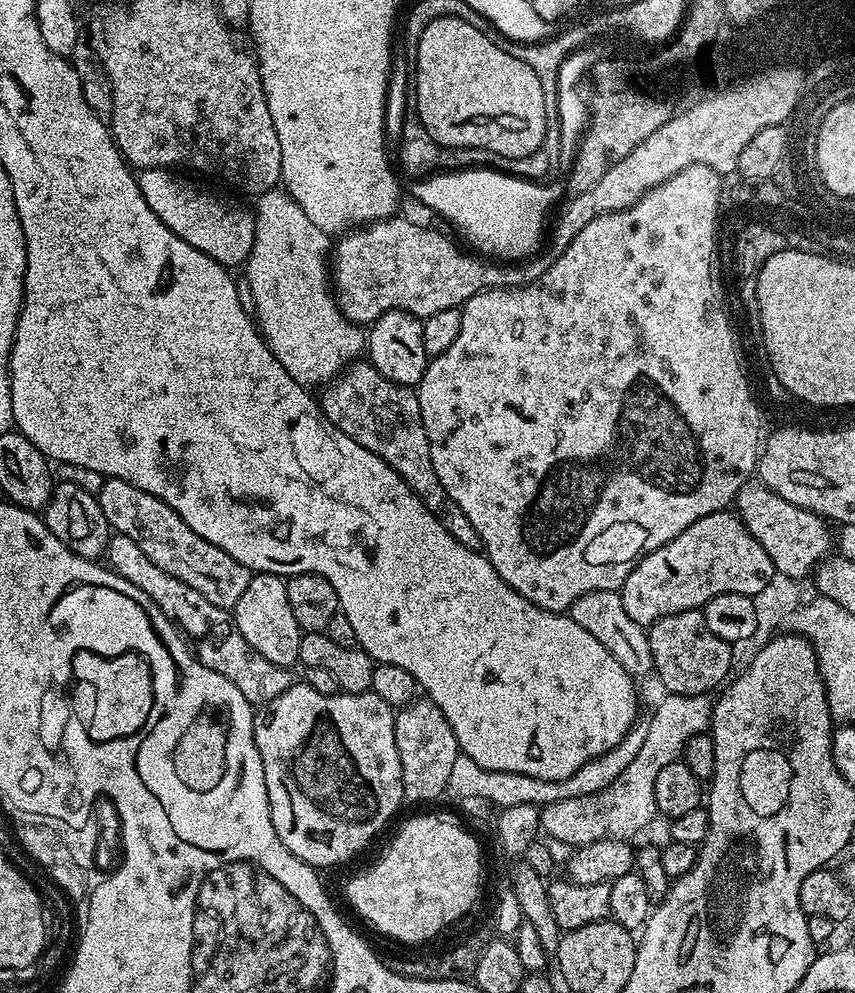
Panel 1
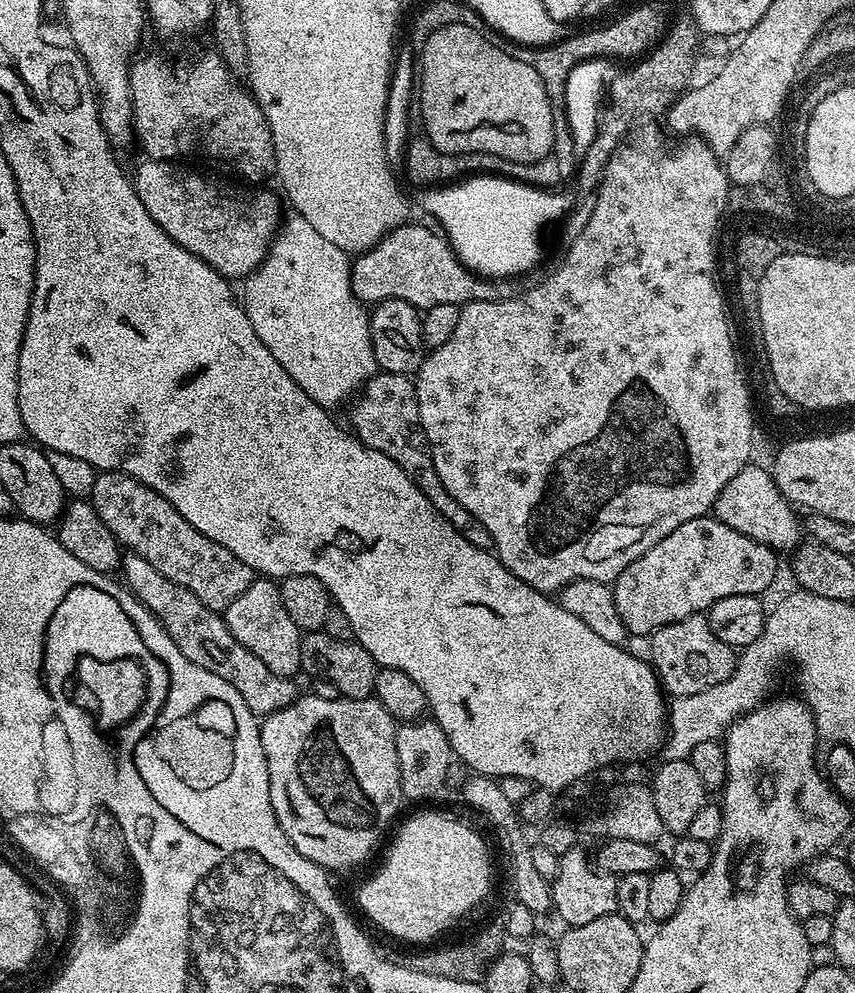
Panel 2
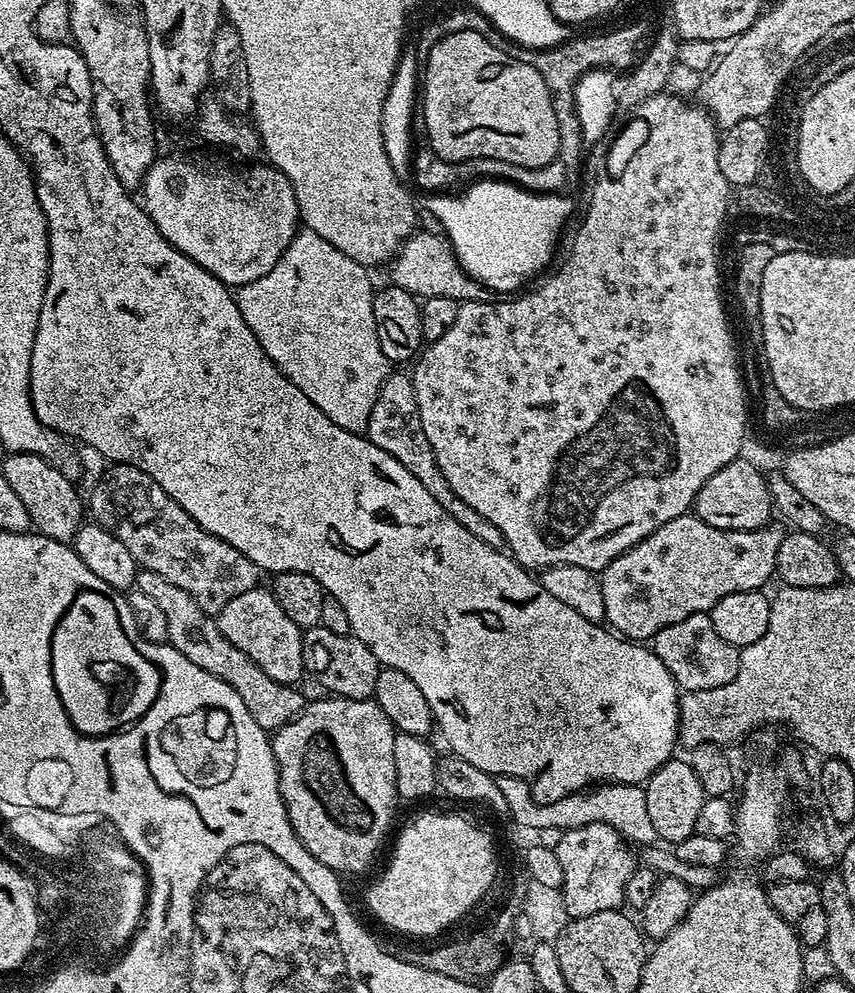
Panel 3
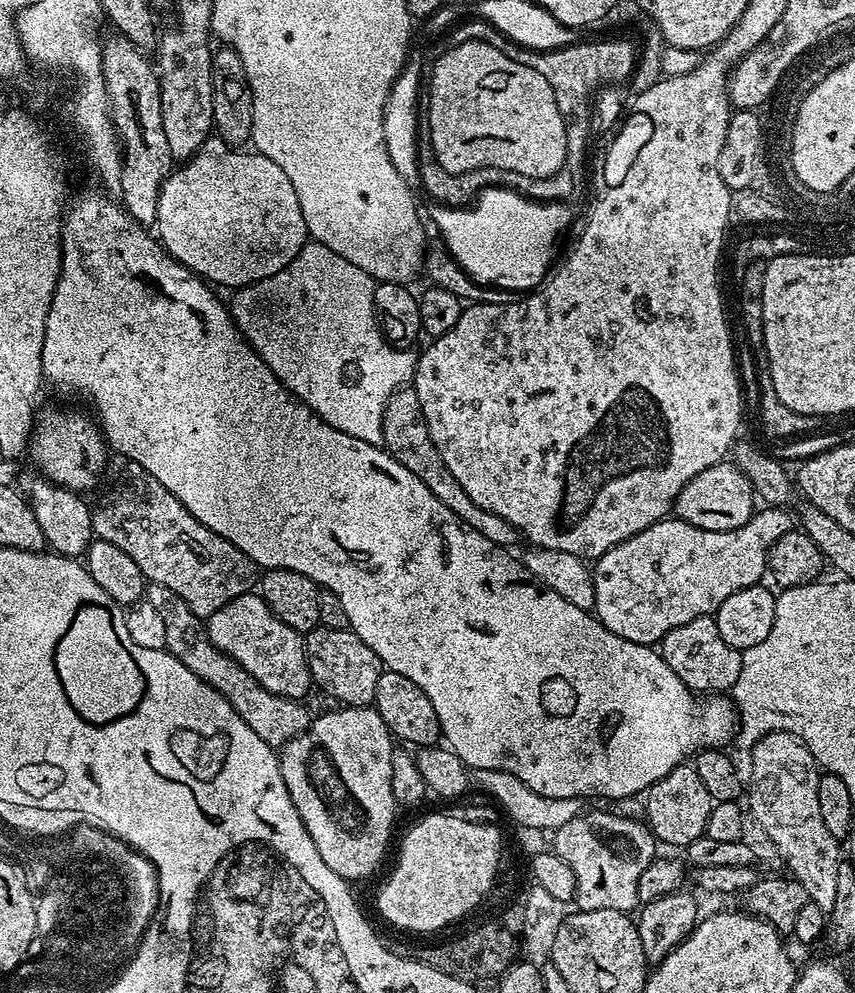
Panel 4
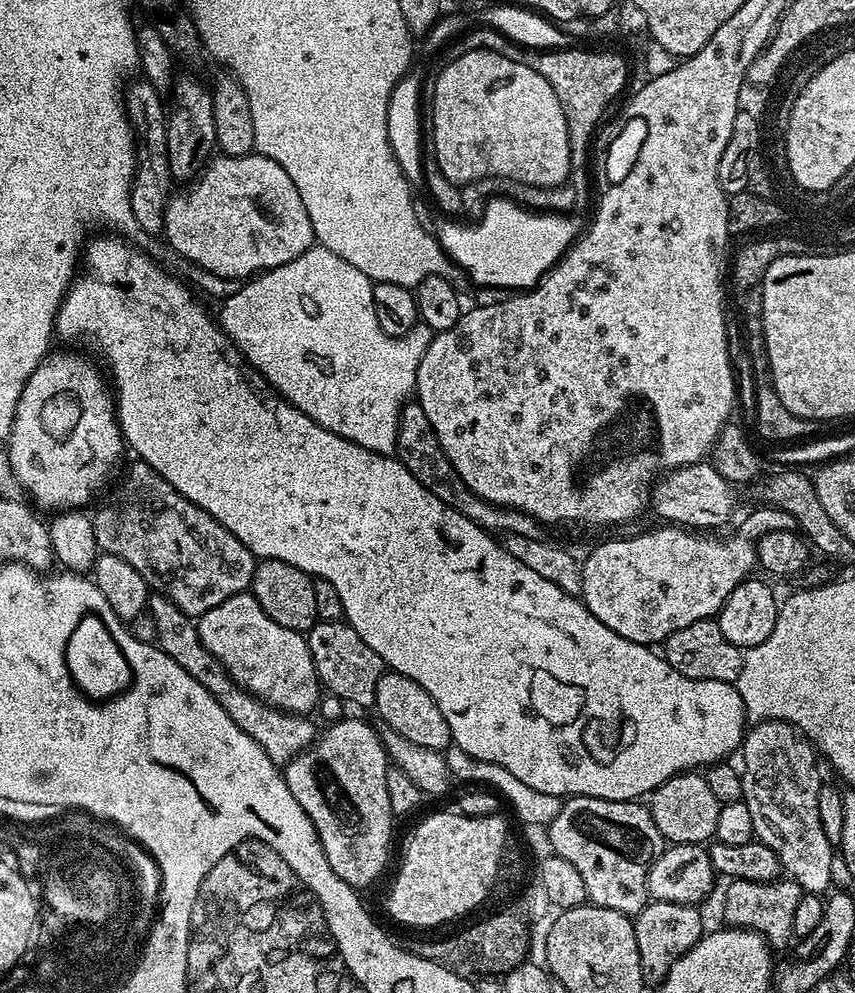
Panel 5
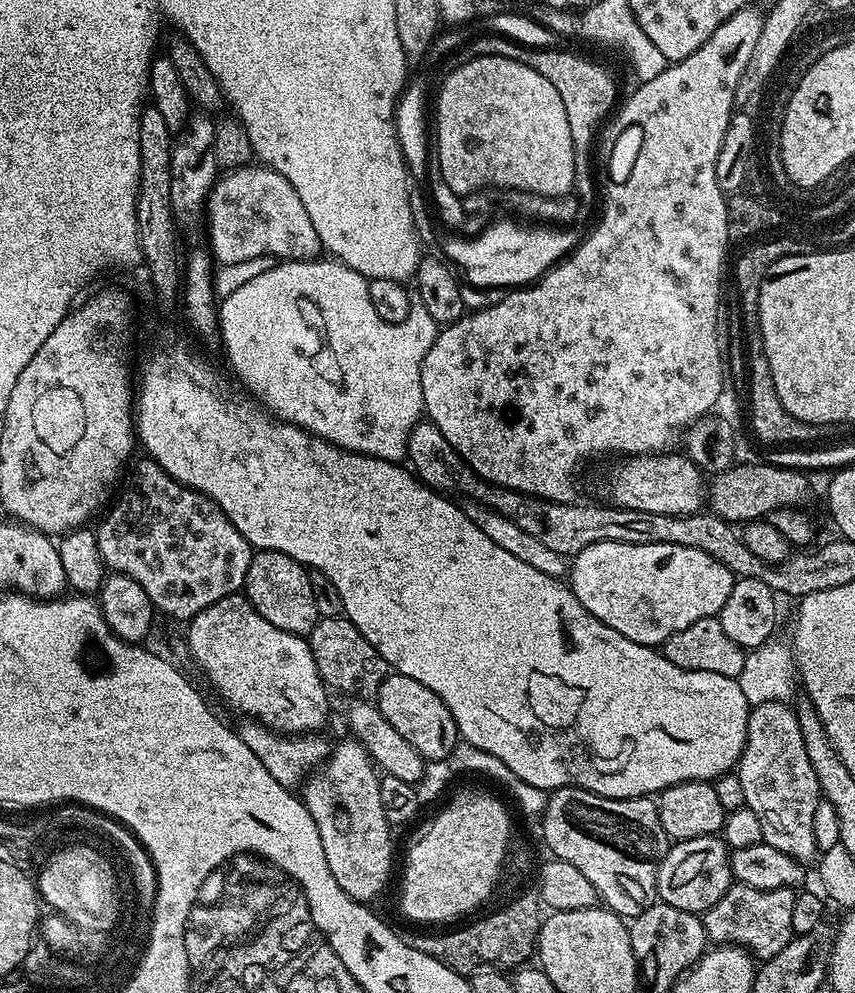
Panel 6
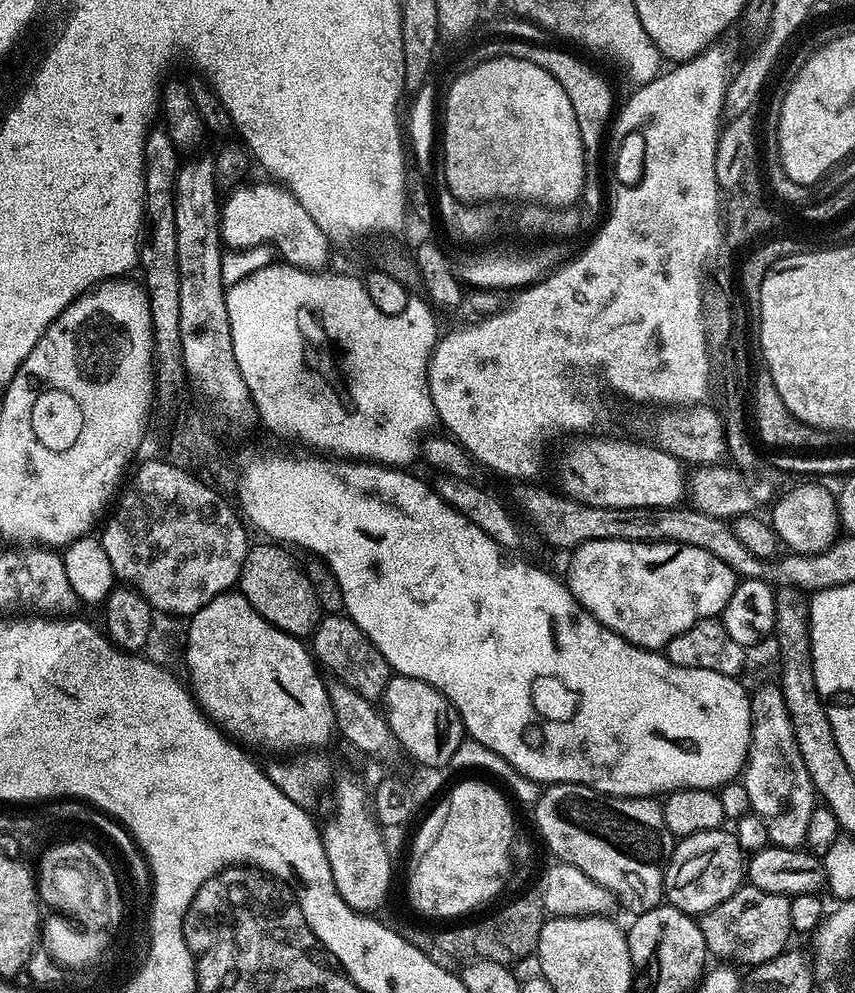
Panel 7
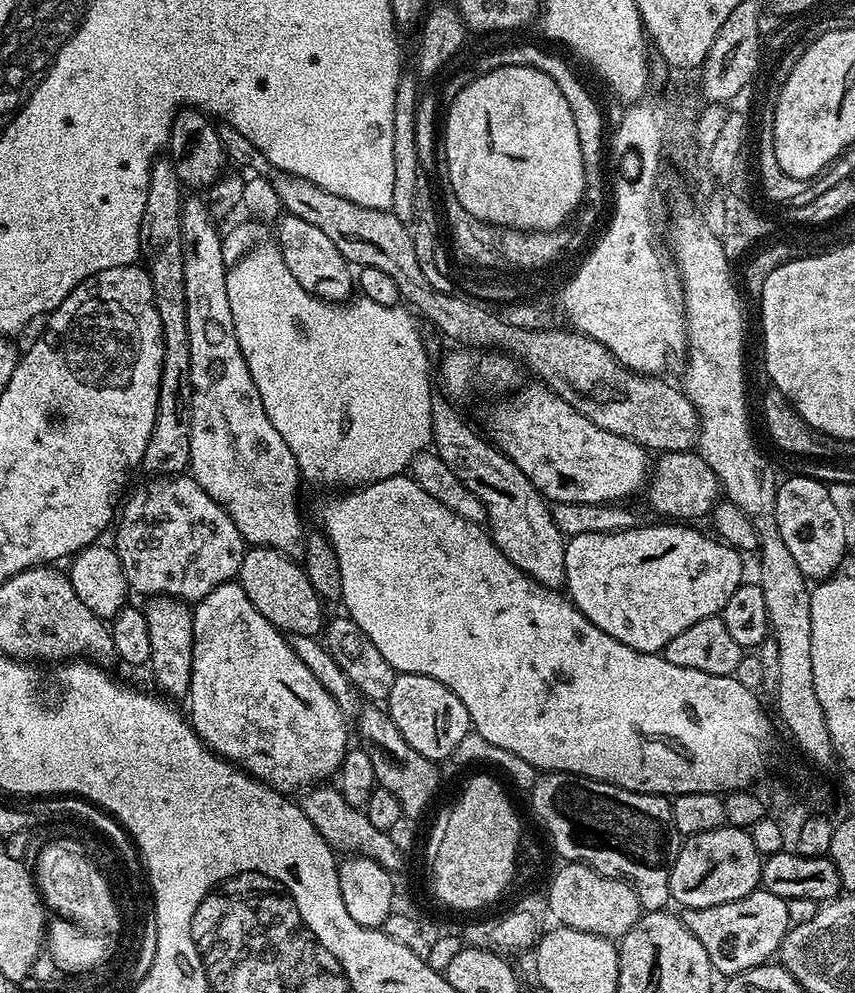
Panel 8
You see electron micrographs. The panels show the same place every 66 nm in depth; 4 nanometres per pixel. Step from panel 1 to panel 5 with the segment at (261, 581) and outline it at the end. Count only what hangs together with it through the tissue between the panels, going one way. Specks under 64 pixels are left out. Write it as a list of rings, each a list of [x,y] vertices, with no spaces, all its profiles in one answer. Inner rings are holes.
[[[251,591],[234,594],[234,598],[226,598],[226,602],[214,606],[214,610],[206,610],[206,614],[198,618],[198,627],[206,650],[210,650],[210,654],[214,654],[218,662],[222,662],[234,682],[238,682],[240,687],[251,692],[259,700],[265,700],[270,706],[281,708],[284,712],[297,714],[311,713],[311,708],[319,702],[322,685],[316,677],[307,639],[301,633],[286,630],[286,626],[278,626],[278,622],[274,622],[274,618],[270,618],[266,610],[258,606]]]

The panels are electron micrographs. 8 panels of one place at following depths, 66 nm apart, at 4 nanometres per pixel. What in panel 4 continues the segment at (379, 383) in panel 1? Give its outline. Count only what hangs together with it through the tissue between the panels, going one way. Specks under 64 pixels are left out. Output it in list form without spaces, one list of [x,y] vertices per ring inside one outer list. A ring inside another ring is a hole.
[[[415,387],[399,388],[388,399],[382,418],[382,434],[384,451],[389,452],[398,462],[402,462],[402,466],[406,466],[406,470],[410,470],[414,478],[422,478],[426,490],[430,490],[430,494],[434,494],[434,498],[438,498],[442,506],[450,506],[450,510],[454,510],[454,514],[458,514],[458,518],[462,518],[466,526],[478,530],[482,538],[490,538],[490,542],[494,542],[499,548],[513,547],[514,529],[510,522],[506,522],[506,518],[498,518],[498,514],[490,514],[490,510],[482,510],[482,506],[474,503],[470,494],[466,494],[466,490],[458,486],[454,474],[446,470],[446,462],[442,462],[442,454],[438,454],[438,446],[434,446],[434,438],[430,438],[430,430],[426,426],[426,418],[422,414],[422,405],[418,402]]]

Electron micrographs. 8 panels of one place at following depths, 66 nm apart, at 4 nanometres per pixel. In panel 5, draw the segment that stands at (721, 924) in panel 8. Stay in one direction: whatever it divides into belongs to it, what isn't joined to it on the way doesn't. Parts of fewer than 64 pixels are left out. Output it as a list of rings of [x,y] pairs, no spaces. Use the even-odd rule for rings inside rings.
[[[777,878],[770,882],[750,882],[749,880],[732,880],[724,892],[725,925],[734,928],[748,928],[763,936],[773,949],[784,948],[793,943],[794,909],[806,895],[799,882],[791,878]]]

